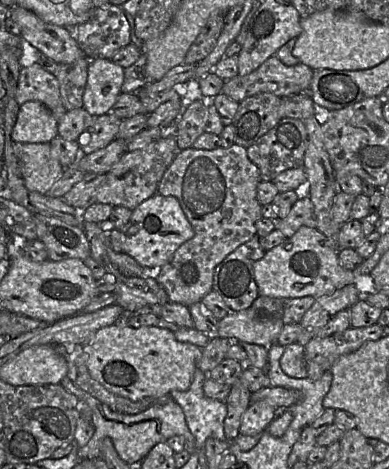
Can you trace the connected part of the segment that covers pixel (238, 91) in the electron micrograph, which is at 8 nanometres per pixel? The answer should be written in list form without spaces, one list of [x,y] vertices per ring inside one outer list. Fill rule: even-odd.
[[[276,55],[264,61],[253,72],[224,80],[222,93],[240,103],[259,93],[273,93],[285,97],[308,92],[314,70],[306,64],[285,65]]]

